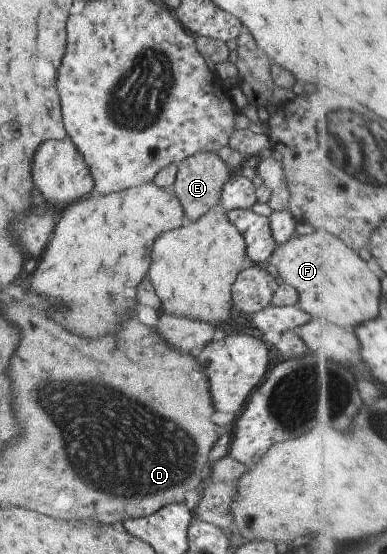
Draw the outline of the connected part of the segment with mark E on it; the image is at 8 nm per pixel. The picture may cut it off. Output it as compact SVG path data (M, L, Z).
M196 152L190 158L178 162L176 175L171 187L171 194L178 200L182 206L183 215L186 220L198 220L204 212L210 208L220 209L219 195L222 184L228 180L230 173L224 160L220 160L218 152Z

